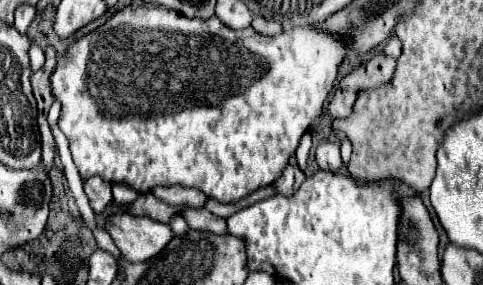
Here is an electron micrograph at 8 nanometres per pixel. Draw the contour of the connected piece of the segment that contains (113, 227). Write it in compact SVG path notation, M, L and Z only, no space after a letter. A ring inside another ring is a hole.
M115 212L109 216L105 230L121 250L121 256L133 264L157 256L173 238L169 224L151 220L149 216L133 216L129 212Z

